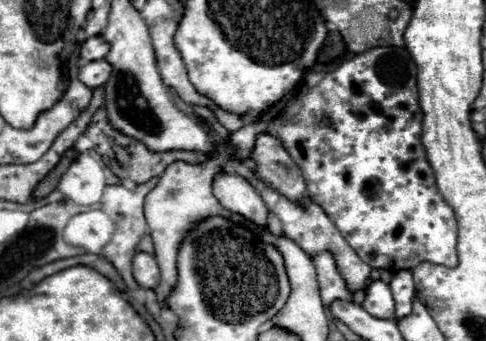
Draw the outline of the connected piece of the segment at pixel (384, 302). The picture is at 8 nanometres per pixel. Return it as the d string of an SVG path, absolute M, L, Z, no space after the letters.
M375 280L369 286L367 298L363 302L363 308L375 316L375 318L383 318L383 320L393 320L393 312L395 312L395 302L391 296L391 288L389 284Z

